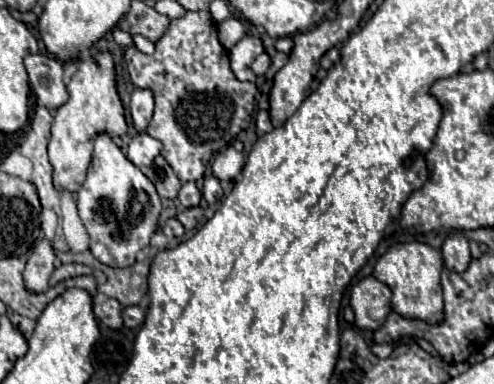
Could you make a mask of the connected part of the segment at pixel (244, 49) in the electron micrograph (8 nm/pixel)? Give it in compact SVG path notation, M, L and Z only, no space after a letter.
M244 36L232 50L230 50L230 68L238 80L246 80L246 68L250 68L252 60L264 52L262 40L254 36Z

